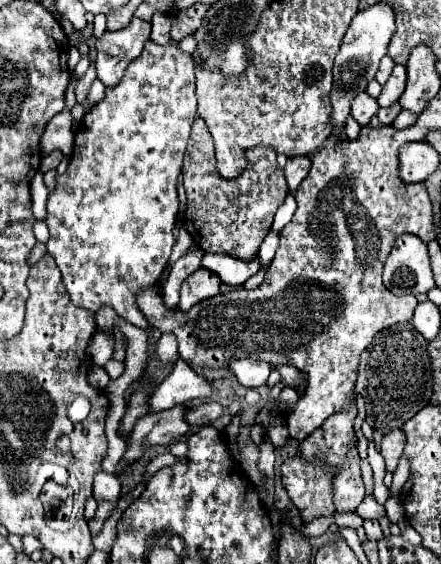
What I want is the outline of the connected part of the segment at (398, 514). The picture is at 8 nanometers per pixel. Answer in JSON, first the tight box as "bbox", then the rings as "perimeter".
{"bbox":[385,497,405,523],"perimeter":[[[391,497],[387,503],[385,503],[385,509],[387,509],[387,517],[391,523],[397,523],[405,517],[405,511],[403,511],[403,505],[401,505],[401,499],[399,497]]]}

